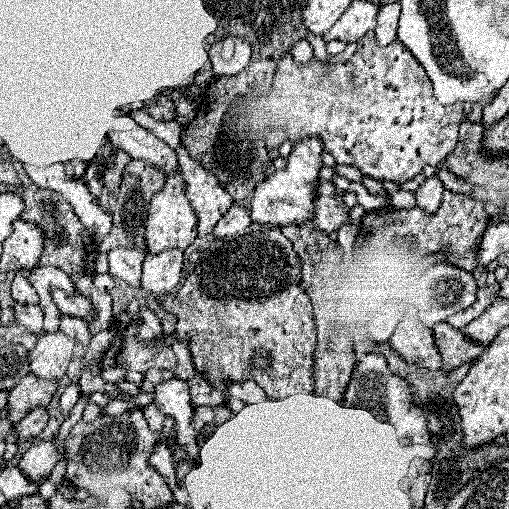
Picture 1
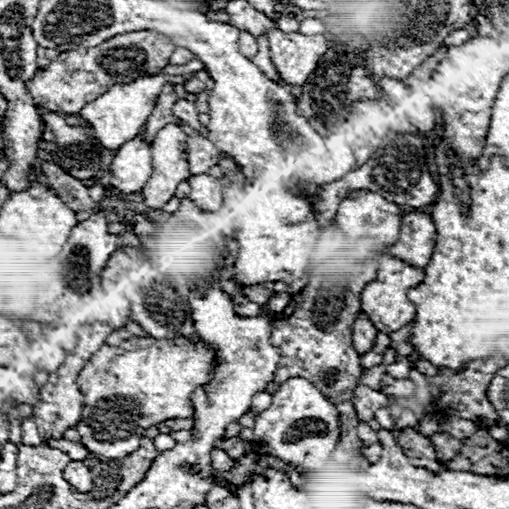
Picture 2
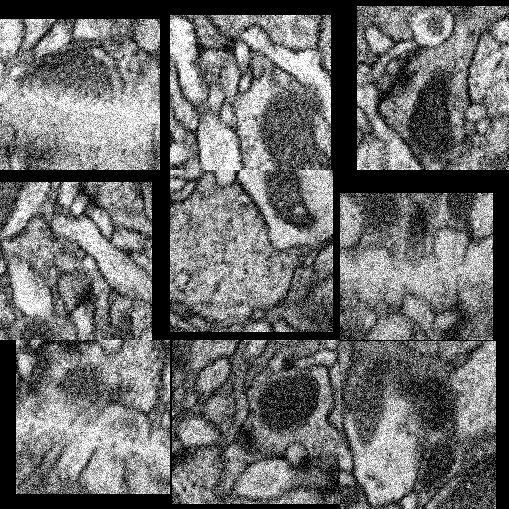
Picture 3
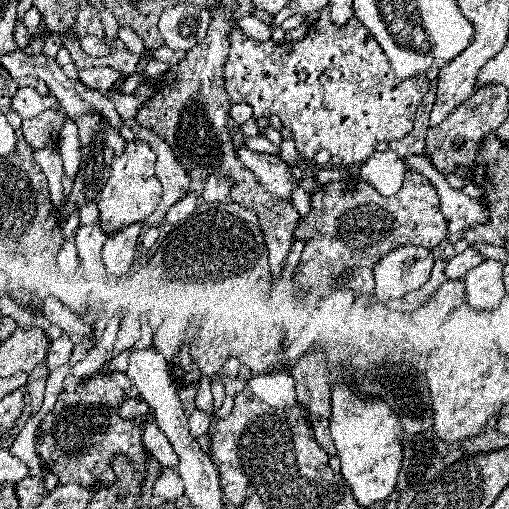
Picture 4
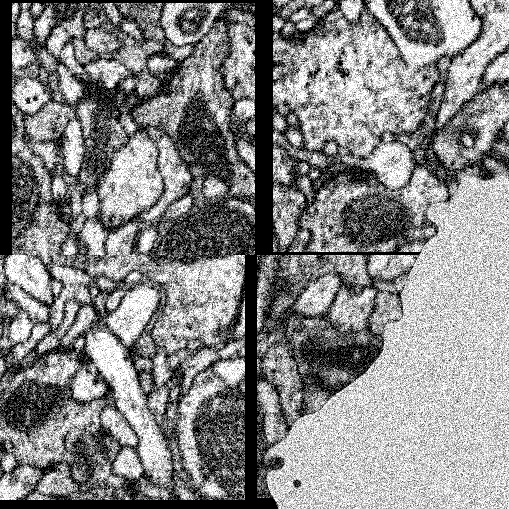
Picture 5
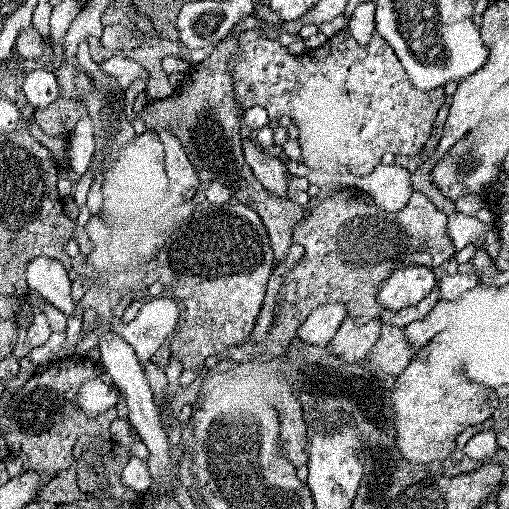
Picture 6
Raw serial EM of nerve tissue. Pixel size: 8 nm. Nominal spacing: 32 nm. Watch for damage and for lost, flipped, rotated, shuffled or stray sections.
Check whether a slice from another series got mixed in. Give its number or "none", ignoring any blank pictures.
2

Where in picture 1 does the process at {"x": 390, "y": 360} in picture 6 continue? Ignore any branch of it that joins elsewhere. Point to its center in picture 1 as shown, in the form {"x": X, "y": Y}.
{"x": 456, "y": 349}

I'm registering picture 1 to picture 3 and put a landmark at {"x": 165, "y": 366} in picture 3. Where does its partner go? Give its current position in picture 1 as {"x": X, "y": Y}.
{"x": 485, "y": 227}

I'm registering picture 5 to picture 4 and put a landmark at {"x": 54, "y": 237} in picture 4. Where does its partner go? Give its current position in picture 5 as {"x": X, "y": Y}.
{"x": 55, "y": 229}

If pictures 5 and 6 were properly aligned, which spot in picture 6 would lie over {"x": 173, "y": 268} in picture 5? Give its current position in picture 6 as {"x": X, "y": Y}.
{"x": 194, "y": 283}

